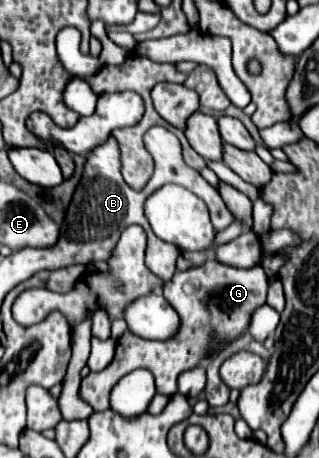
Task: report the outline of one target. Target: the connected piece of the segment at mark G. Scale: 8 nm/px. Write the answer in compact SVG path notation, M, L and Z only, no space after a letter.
M207 259L199 267L191 267L187 271L175 271L173 279L163 285L165 299L179 311L181 327L175 337L169 341L149 341L143 337L125 331L115 349L113 361L97 373L89 373L81 381L81 397L95 407L95 411L109 409L109 391L121 375L143 367L155 375L157 393L167 397L177 393L177 375L197 367L197 363L209 353L213 343L229 343L233 337L245 333L251 313L265 303L269 279L261 267L237 269L223 263L215 263L215 259Z

